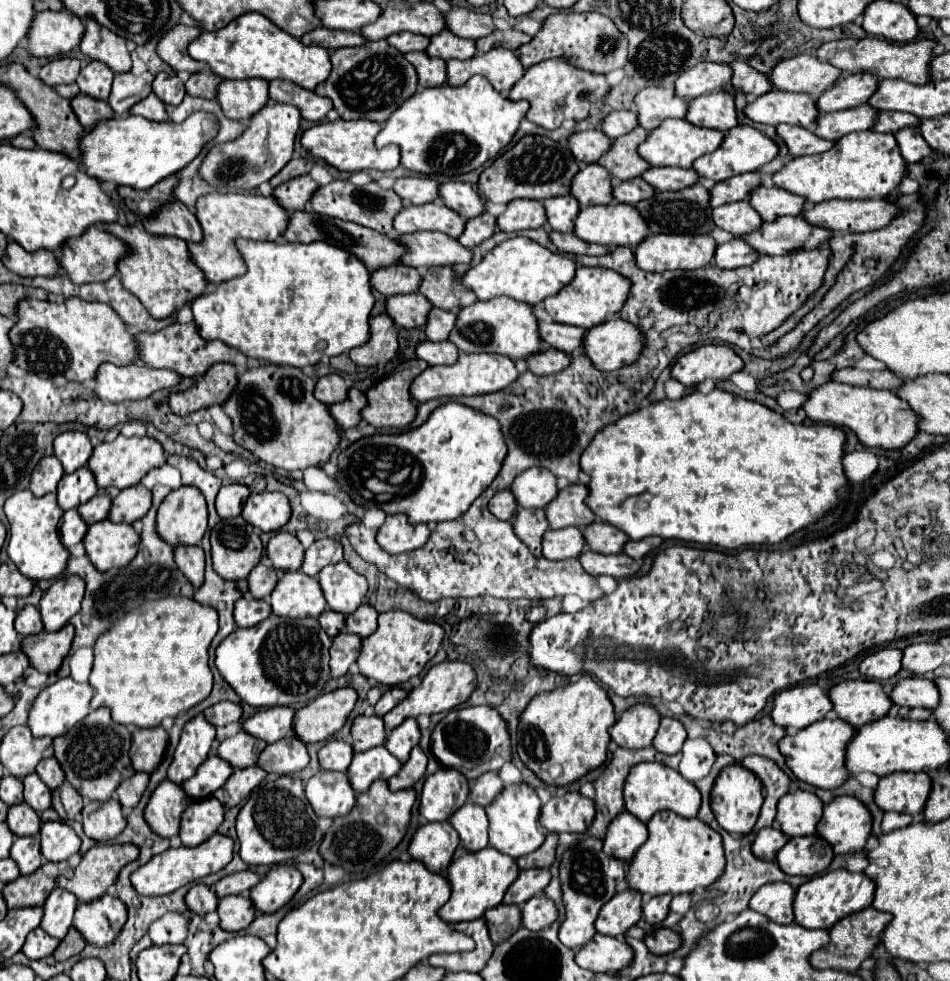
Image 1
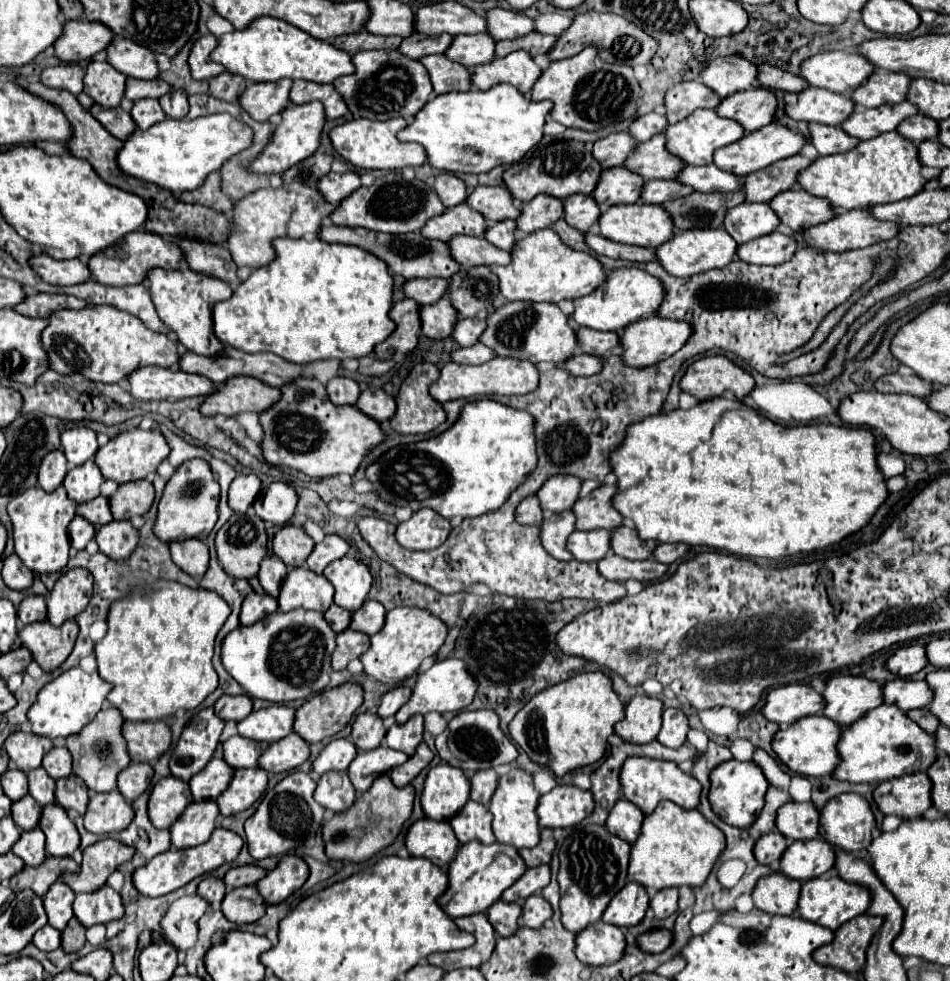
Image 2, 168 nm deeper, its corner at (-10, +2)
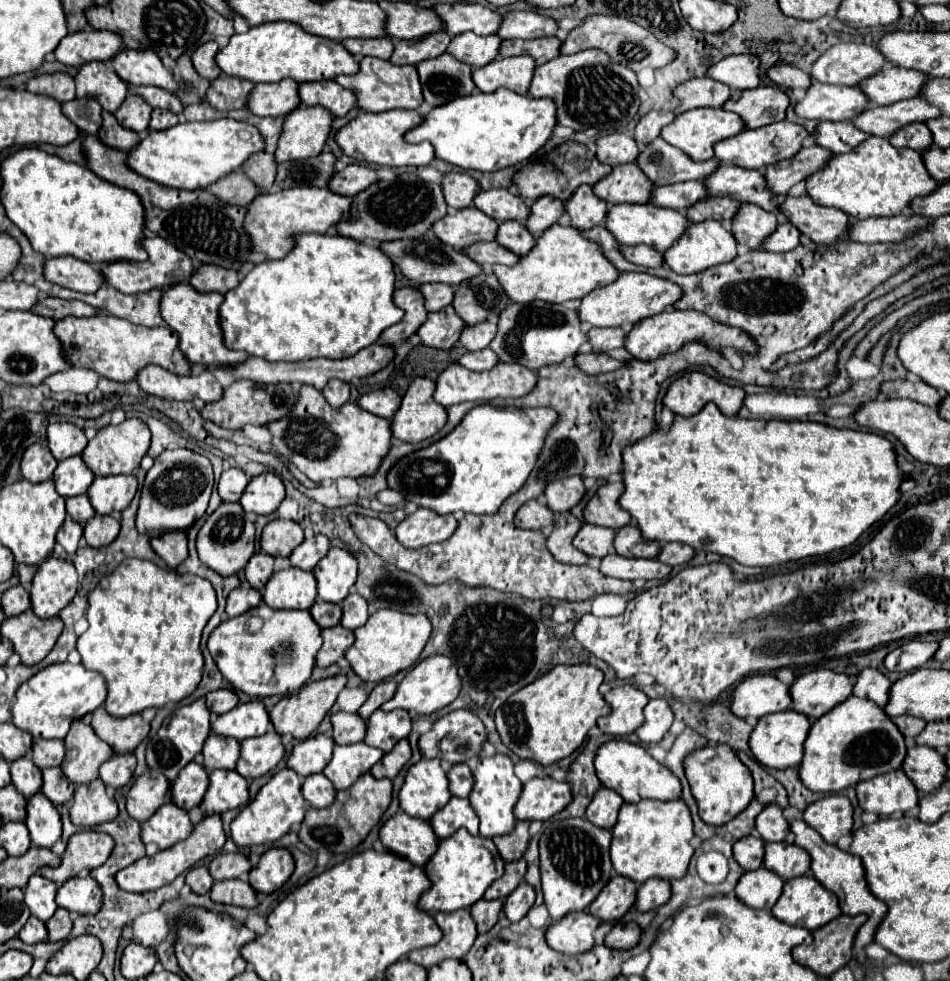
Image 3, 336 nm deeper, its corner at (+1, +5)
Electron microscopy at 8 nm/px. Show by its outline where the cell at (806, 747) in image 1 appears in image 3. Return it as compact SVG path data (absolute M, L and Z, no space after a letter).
M785 709L779 713L769 713L767 717L761 717L755 729L751 731L749 737L749 749L755 755L755 759L773 769L787 769L787 767L797 767L801 757L803 757L803 743L807 739L807 733L811 729L811 723L807 717L799 715L793 709Z

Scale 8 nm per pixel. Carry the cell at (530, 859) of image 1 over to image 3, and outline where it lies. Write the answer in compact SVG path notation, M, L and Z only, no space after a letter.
M519 821L519 825L515 825L515 833L509 833L507 837L493 837L493 843L499 849L499 855L503 857L503 861L509 863L509 861L517 861L523 857L529 845L529 839L531 839L529 823Z

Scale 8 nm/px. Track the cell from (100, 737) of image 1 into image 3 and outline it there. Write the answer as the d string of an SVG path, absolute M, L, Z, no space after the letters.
M83 719L71 725L65 737L65 745L67 745L67 755L61 763L61 769L65 777L75 785L95 781L99 777L99 765L113 755L109 745L101 741L91 729L91 725L83 723Z

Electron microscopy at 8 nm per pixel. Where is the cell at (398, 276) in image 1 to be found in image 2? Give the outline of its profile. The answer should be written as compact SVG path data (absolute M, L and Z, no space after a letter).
M418 278L418 280L406 280L402 290L406 298L416 300L418 304L434 304L444 296L446 286L448 280L444 278Z

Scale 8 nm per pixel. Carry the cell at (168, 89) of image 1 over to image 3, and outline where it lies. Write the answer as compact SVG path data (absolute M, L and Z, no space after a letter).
M155 109L151 115L151 123L149 123L149 131L163 131L173 127L179 121L179 117L171 111L163 111L163 109Z

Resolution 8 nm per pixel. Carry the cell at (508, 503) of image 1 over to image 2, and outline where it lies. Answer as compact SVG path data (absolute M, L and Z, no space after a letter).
M526 496L526 500L522 500L516 508L516 520L518 524L540 524L542 522L542 508L538 504L536 496Z

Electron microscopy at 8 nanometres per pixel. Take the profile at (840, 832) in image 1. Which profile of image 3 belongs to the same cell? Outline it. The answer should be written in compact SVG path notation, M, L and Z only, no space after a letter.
M829 795L811 803L803 811L803 821L815 829L823 841L835 845L841 835L851 833L853 807L843 795Z

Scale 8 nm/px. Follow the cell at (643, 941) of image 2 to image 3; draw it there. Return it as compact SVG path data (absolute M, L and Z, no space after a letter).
M615 923L613 929L605 935L605 945L611 949L629 949L641 937L637 923Z

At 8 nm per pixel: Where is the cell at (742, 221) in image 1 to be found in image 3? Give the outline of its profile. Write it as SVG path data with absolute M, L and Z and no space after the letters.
M743 203L733 219L733 235L737 243L747 245L749 249L759 249L763 241L775 231L775 227L777 215L759 209L753 203Z

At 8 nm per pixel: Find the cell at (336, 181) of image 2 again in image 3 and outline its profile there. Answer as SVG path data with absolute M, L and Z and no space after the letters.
M349 165L333 175L333 179L329 181L329 189L339 195L343 193L353 197L355 193L361 193L363 189L367 189L367 185L373 185L375 181L377 181L377 173L373 167Z

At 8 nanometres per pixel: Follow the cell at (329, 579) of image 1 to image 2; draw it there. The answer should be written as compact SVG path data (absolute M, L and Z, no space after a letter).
M344 556L328 564L324 570L324 576L332 582L336 590L334 604L350 612L356 612L364 604L372 588L372 574L368 566L350 556Z

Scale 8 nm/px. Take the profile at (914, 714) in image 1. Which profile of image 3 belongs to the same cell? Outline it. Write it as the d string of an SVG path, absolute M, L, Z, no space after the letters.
M901 715L901 717L893 717L897 729L903 733L907 745L913 745L915 743L915 737L925 729L925 721L919 719L919 717L911 717L911 715Z

